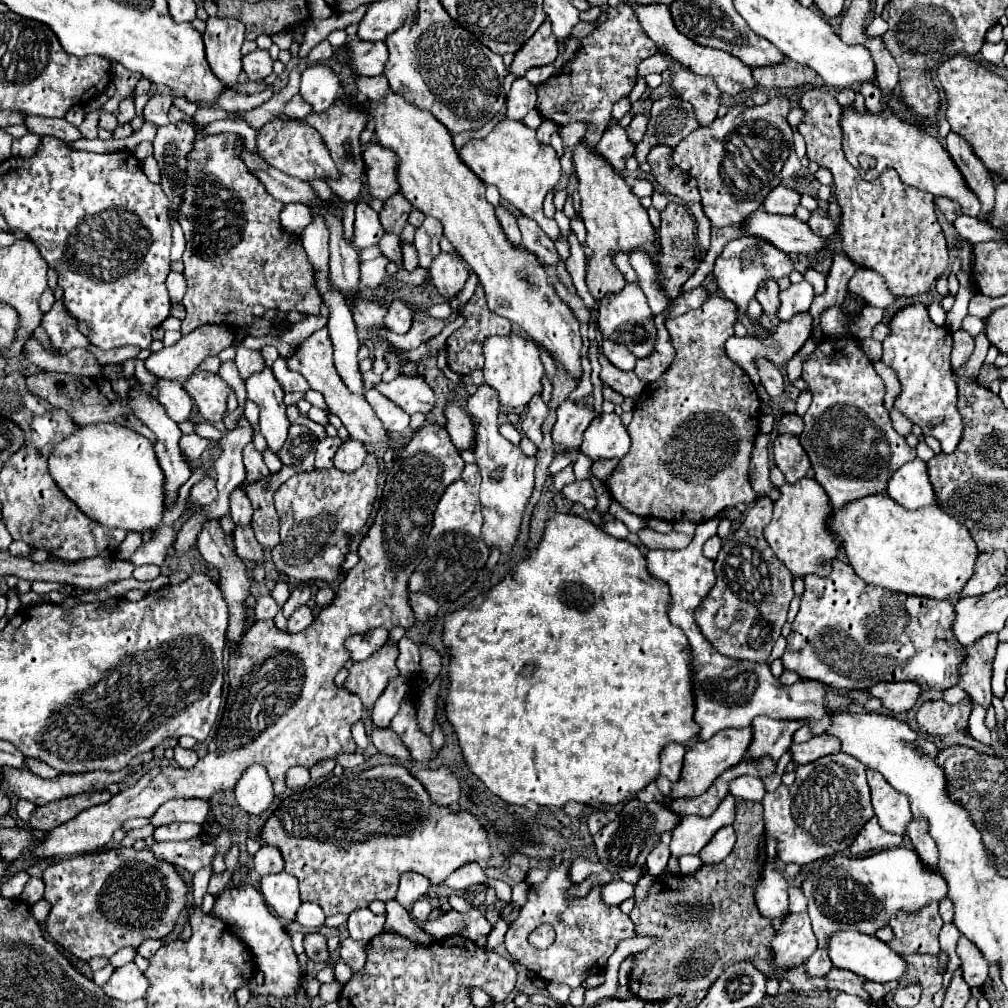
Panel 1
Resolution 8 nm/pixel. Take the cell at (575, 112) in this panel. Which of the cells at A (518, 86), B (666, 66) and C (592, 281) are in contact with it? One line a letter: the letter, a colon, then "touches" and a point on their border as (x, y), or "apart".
A: touches (536, 97)
B: touches (643, 59)
C: touches (587, 143)

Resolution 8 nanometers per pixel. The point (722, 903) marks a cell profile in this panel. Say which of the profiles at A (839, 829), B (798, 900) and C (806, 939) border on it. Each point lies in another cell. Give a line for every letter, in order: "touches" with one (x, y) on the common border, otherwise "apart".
A: touches (763, 819)
B: apart
C: touches (772, 950)

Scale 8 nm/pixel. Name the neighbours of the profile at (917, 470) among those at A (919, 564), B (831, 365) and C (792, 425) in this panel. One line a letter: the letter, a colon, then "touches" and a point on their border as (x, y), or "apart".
A: touches (904, 506)
B: touches (896, 470)
C: apart

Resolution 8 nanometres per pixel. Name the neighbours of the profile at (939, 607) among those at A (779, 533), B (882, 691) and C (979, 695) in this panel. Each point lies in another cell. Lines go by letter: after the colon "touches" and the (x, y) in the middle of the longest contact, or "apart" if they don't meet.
A: touches (818, 574)
B: touches (897, 681)
C: touches (960, 665)

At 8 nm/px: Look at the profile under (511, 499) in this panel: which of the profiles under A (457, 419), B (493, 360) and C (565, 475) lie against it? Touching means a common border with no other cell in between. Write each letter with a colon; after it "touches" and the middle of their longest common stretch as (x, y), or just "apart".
A: touches (476, 423)
B: touches (495, 390)
C: apart

